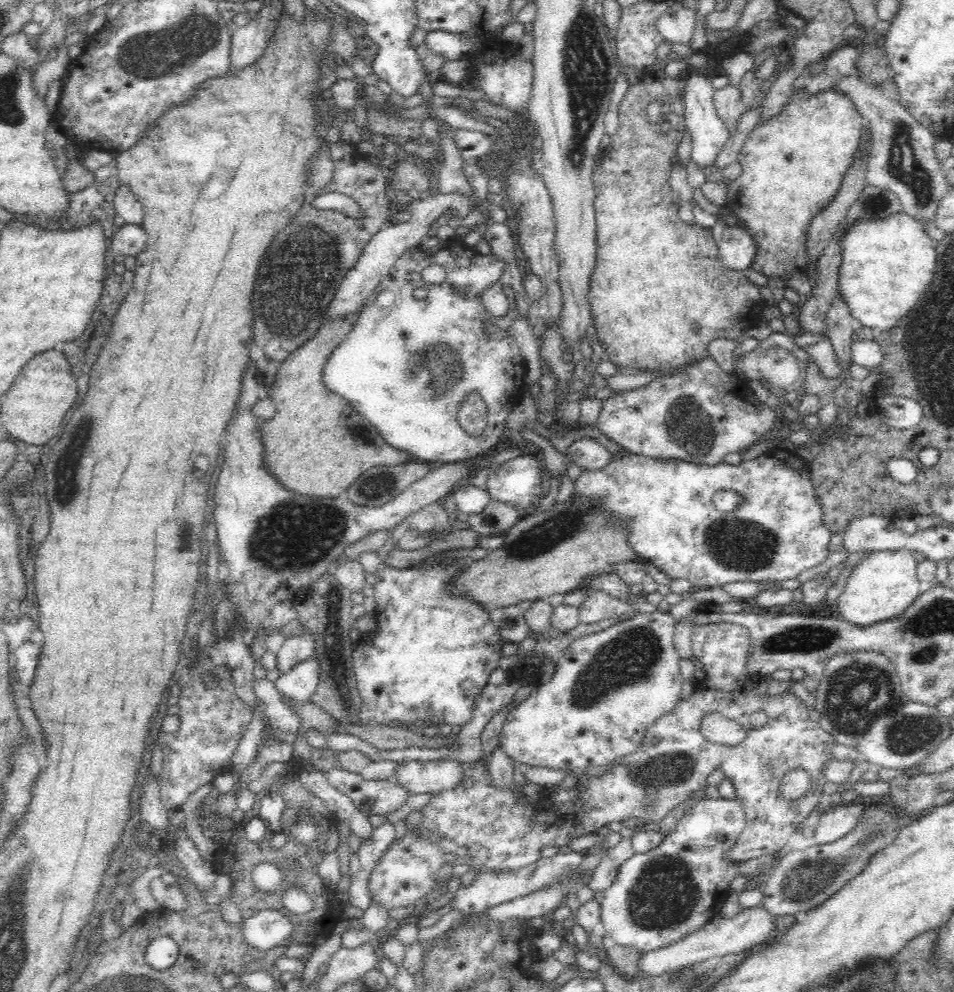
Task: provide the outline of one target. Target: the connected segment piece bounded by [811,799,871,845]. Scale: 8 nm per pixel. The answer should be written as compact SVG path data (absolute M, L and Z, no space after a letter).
M857 799L848 804L836 800L831 810L820 816L813 832L812 844L828 844L842 838L861 822L870 809L864 800Z

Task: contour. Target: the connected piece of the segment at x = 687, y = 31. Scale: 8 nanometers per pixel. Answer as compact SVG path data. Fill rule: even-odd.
M680 6L674 14L662 14L656 22L656 27L663 39L687 44L694 36L696 18L698 18L696 9Z

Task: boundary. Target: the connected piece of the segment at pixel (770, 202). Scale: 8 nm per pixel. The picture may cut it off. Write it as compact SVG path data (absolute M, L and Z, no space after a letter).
M803 89L797 91L797 93L792 92L791 104L786 108L786 111L776 119L770 120L763 124L756 124L756 126L747 134L744 144L737 154L737 161L740 162L742 166L742 172L736 180L729 184L727 200L725 206L730 207L741 222L744 222L746 227L750 229L753 233L754 238L758 243L758 254L754 258L754 262L751 264L750 269L754 270L763 275L774 276L774 278L781 278L782 280L788 280L792 278L796 272L800 274L807 274L807 269L812 260L810 260L810 254L808 252L808 228L812 224L812 220L826 208L832 204L832 200L836 198L840 188L842 188L842 182L844 182L846 174L854 162L854 156L858 152L858 146L860 146L860 140L862 137L862 125L866 121L857 112L853 100L846 94L842 92L836 92L836 90L826 90L826 92L820 92L812 98L805 98L803 96Z

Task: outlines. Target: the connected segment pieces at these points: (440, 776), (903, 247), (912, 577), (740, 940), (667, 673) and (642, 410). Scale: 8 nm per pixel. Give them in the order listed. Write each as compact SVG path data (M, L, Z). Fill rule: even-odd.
M403 760L396 768L394 778L410 794L438 794L458 788L462 780L460 764L458 760Z
M905 213L892 214L888 218L867 218L858 222L846 238L842 240L844 262L840 266L838 289L846 295L852 315L862 327L886 331L899 324L899 321L918 304L920 296L930 288L937 268L936 239L925 232L921 221Z
M906 548L884 549L870 551L859 560L846 580L845 590L837 598L839 617L858 626L869 627L886 620L894 620L907 611L910 604L921 596L916 569L918 562L912 554Z
M760 905L740 910L732 918L724 918L724 916L719 916L717 912L710 923L704 924L696 932L675 940L665 947L645 952L640 958L640 975L664 974L675 971L677 968L696 964L701 960L714 958L714 956L723 957L729 954L738 954L738 952L744 952L758 946L760 942L775 940L777 933L777 918Z
M658 608L651 613L638 612L633 617L620 621L604 630L585 635L573 640L570 646L564 650L564 654L555 660L555 672L550 680L544 684L536 685L536 692L532 692L522 704L518 704L513 711L507 714L503 722L503 730L499 738L500 746L504 752L514 760L534 766L546 766L548 768L565 771L583 772L587 766L602 766L610 764L614 759L630 754L638 743L646 739L647 728L654 724L658 718L665 714L672 713L678 701L681 700L680 690L684 684L684 677L680 670L681 656L674 646L674 632L677 625L674 617L667 611L660 611Z
M710 357L706 360L702 360L699 364L688 368L681 373L674 373L670 376L662 378L656 378L636 389L624 391L623 393L616 393L608 396L606 400L601 400L601 409L598 415L598 420L595 426L600 430L600 434L604 434L606 438L610 438L612 442L616 442L618 446L625 448L630 454L642 455L653 459L677 459L680 461L686 461L694 464L718 464L720 461L724 461L724 457L729 453L743 453L748 450L753 444L760 442L766 438L769 438L772 434L772 430L778 425L776 413L772 407L768 404L761 403L755 395L751 392L747 382L743 382L736 374L728 374L724 368L718 367L715 360Z

